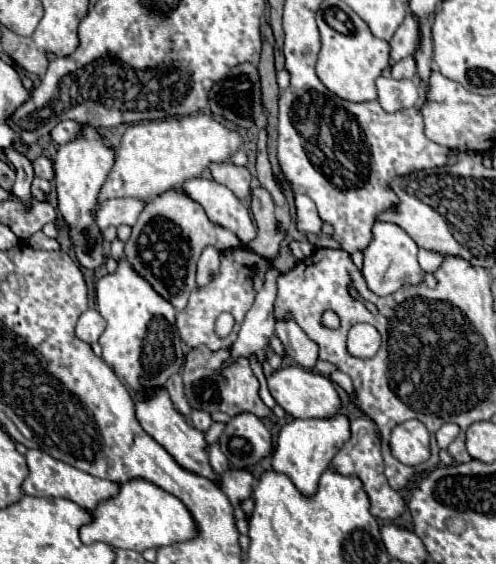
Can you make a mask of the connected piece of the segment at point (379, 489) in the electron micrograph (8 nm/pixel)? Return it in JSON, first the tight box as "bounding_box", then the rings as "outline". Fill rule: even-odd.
{"bounding_box":[332,417,404,521],"outline":[[[360,417],[360,419],[352,421],[352,437],[334,455],[332,467],[342,475],[360,477],[360,481],[364,483],[364,489],[366,489],[366,493],[370,497],[372,515],[376,515],[376,517],[380,517],[384,521],[392,521],[404,511],[404,499],[388,485],[388,481],[384,477],[384,459],[382,459],[382,449],[380,449],[380,437],[378,437],[374,421],[370,421],[368,417]]]}

